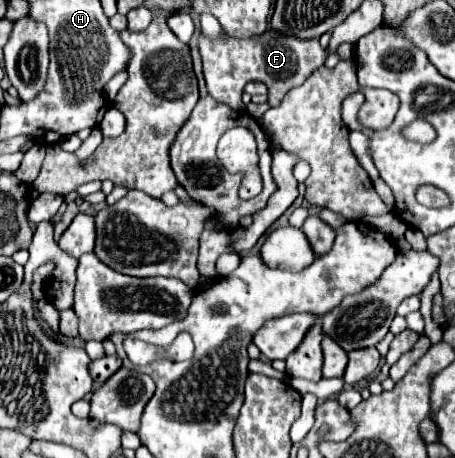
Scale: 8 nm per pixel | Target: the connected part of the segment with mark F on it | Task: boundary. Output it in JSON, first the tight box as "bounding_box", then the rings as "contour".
{"bounding_box":[199,29,329,109],"contour":[[[267,29],[259,37],[229,37],[225,31],[213,41],[199,35],[199,53],[203,61],[203,75],[207,81],[207,91],[217,101],[229,105],[231,109],[243,109],[243,89],[249,81],[261,81],[269,89],[269,103],[277,107],[291,87],[301,85],[315,69],[325,65],[329,51],[321,47],[319,39],[299,41],[297,37],[287,37],[275,29]]]}

